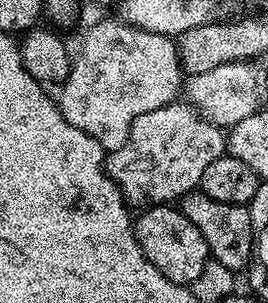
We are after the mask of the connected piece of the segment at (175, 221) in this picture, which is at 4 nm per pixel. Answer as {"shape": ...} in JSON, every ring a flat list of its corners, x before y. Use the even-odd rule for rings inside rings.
{"shape":[[153,204,145,207,141,216,135,217,138,246,142,246,142,254,162,270,166,278,175,284,190,286,201,274,203,267,209,262,206,238,202,238,198,226,183,216,179,207,166,204]]}

